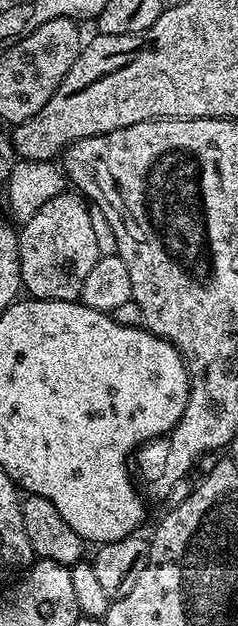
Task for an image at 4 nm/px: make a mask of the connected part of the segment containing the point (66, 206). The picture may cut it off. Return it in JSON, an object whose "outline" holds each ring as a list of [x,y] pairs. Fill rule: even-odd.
{"outline":[[[76,191],[60,192],[51,202],[43,202],[31,219],[19,228],[19,266],[22,289],[34,300],[77,300],[83,290],[91,266],[95,266],[101,255],[95,246],[95,229],[91,227],[90,205]]]}

